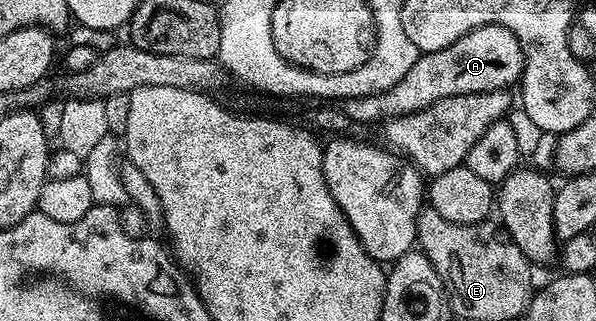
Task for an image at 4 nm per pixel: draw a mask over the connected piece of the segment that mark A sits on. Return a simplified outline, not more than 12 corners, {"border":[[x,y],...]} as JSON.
{"border":[[502,25],[419,54],[392,89],[340,106],[351,124],[513,88],[526,57]]}

